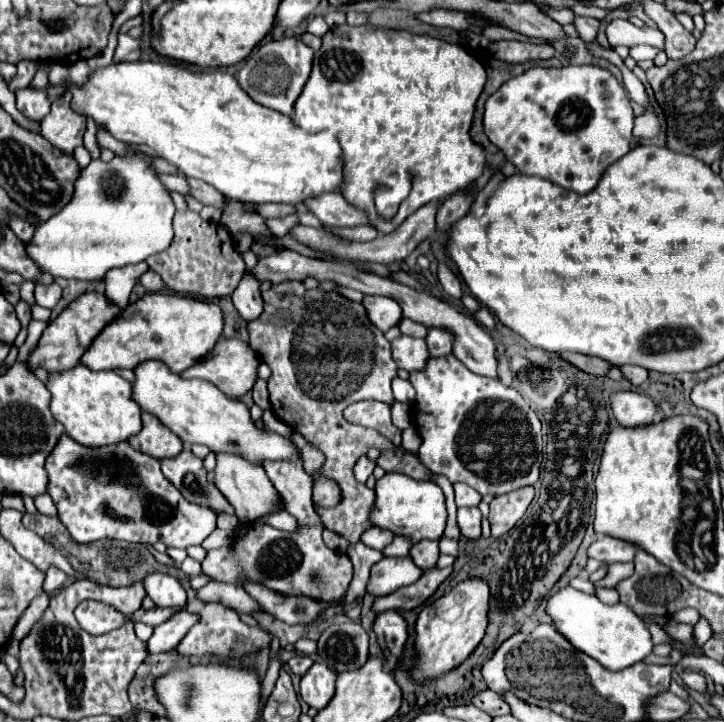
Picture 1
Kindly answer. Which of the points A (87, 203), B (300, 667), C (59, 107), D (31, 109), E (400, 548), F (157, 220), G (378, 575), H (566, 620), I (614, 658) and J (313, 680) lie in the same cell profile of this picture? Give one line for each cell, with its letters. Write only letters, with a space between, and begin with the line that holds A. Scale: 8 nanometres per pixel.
A F
B
C
D
E
G
H I
J

